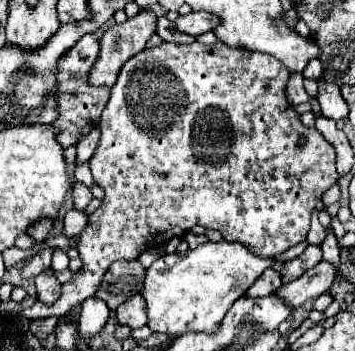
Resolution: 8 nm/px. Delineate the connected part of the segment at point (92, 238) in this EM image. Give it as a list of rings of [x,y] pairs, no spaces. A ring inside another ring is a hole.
[[[162,42],[156,48],[146,48],[140,54],[136,54],[134,58],[130,58],[124,68],[118,74],[118,80],[112,88],[110,100],[100,116],[100,142],[96,152],[92,154],[92,158],[88,160],[94,184],[98,184],[104,190],[104,198],[100,208],[88,216],[88,224],[80,234],[80,240],[76,244],[80,260],[82,260],[82,268],[80,272],[72,274],[72,278],[62,284],[62,294],[58,298],[56,304],[46,306],[42,302],[36,302],[32,308],[22,310],[22,314],[30,320],[36,318],[48,318],[48,316],[66,316],[66,312],[76,306],[82,304],[86,298],[94,296],[94,292],[98,290],[108,266],[114,260],[136,260],[144,250],[148,248],[158,248],[160,244],[168,242],[174,236],[184,236],[186,232],[190,232],[190,228],[204,226],[210,230],[218,230],[222,234],[222,238],[228,242],[240,242],[244,244],[248,250],[254,250],[258,256],[268,258],[268,256],[276,256],[300,242],[306,240],[306,234],[310,230],[310,216],[312,210],[316,206],[316,202],[322,198],[322,194],[334,186],[338,182],[338,172],[334,166],[336,154],[334,154],[334,146],[330,146],[330,142],[326,142],[326,138],[322,138],[322,134],[318,134],[316,128],[306,128],[300,122],[300,114],[294,110],[294,106],[286,100],[286,84],[288,84],[290,72],[282,66],[282,62],[278,62],[274,56],[270,54],[262,54],[262,52],[248,52],[248,50],[238,50],[238,48],[230,48],[222,42],[216,44],[188,44],[188,46],[180,46],[180,44],[168,44]],[[306,138],[304,146],[298,146],[298,140]]]

